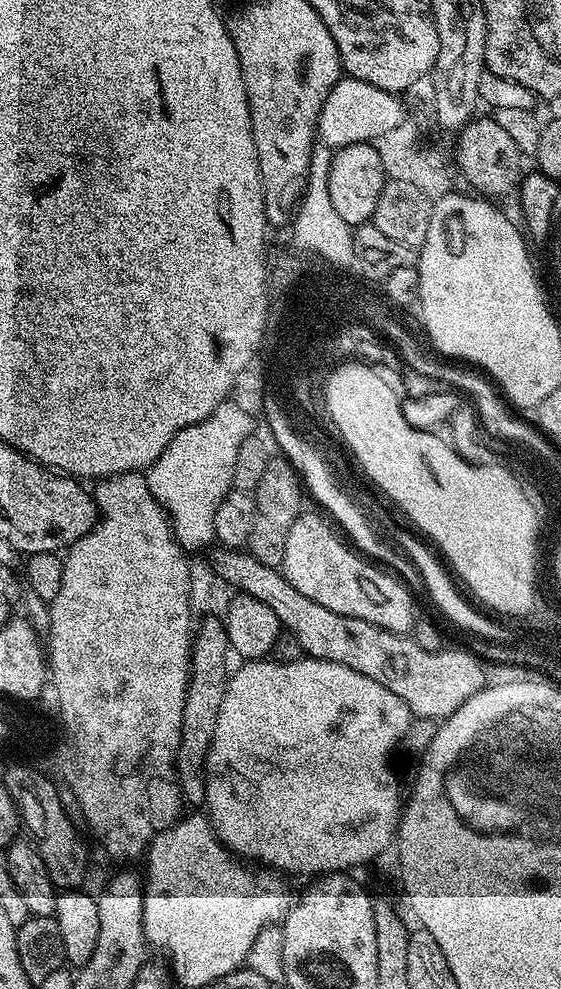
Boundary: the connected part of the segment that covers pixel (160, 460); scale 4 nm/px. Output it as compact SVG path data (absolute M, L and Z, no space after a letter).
M233 402L219 404L214 414L205 420L174 434L170 446L146 469L150 494L154 494L168 513L181 548L204 548L215 541L214 514L218 511L218 502L233 491L234 458L238 458L238 450L246 437L253 435L252 422L254 416L242 406Z

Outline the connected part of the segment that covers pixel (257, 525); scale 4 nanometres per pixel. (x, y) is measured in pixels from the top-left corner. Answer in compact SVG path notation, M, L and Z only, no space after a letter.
M285 458L269 459L266 474L262 474L262 482L258 482L255 490L256 517L254 518L254 534L250 538L247 551L252 553L258 562L271 568L283 569L286 558L286 534L290 534L290 526L300 517L305 507L306 492L302 487L301 476L292 468Z

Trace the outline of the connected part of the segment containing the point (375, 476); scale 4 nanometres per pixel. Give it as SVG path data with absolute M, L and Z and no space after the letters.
M345 362L339 366L333 367L332 372L323 383L323 389L329 395L329 403L331 404L332 413L336 420L340 420L340 429L342 429L342 438L347 444L347 448L352 453L355 461L364 467L364 472L433 540L434 543L440 547L438 549L439 555L450 565L451 571L458 577L459 583L465 589L469 588L482 603L488 608L493 608L496 612L505 612L508 616L514 618L522 617L522 610L529 607L532 600L532 584L538 578L538 567L531 561L532 546L536 541L533 539L533 515L532 509L525 503L524 496L520 494L520 490L509 479L504 472L496 469L473 469L468 468L464 463L460 463L456 456L449 452L451 443L446 440L439 440L435 431L424 431L420 428L412 428L411 424L406 422L403 417L403 410L401 408L401 397L396 397L396 392L392 389L392 384L384 376L379 376L378 373L372 369L373 365L368 362Z

